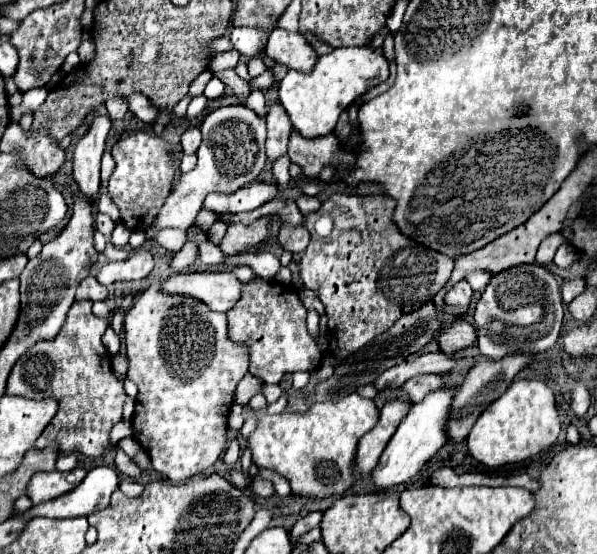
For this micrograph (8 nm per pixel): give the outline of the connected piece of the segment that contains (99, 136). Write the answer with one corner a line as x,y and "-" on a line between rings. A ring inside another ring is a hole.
95,116
89,130
73,148
73,178
79,184
79,190
83,190
91,200
95,200
99,192
99,166
109,128
109,116

